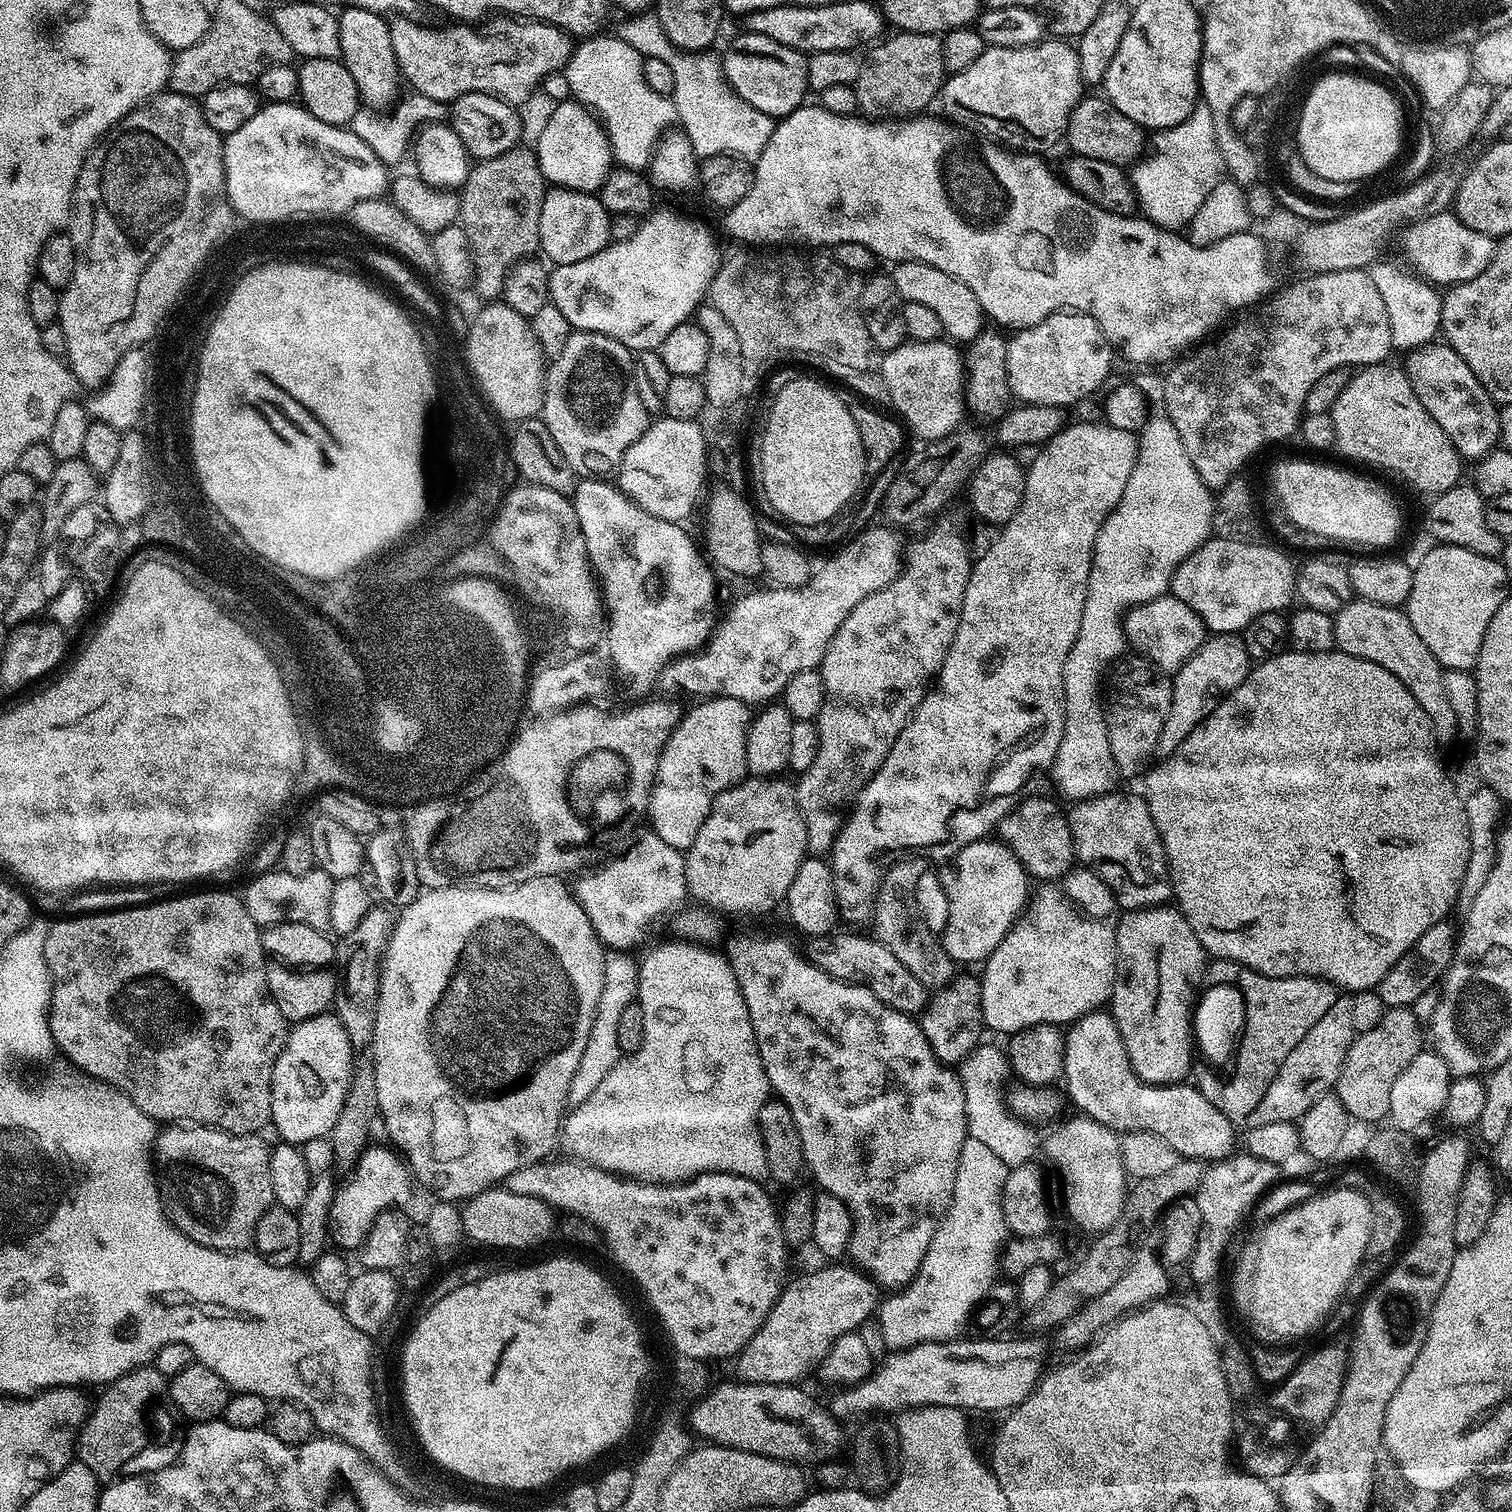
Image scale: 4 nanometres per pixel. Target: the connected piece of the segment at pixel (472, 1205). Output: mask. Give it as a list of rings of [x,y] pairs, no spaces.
[[[503,1186],[487,1188],[482,1194],[473,1196],[463,1205],[461,1211],[464,1223],[464,1236],[472,1239],[476,1244],[485,1244],[488,1248],[528,1248],[531,1244],[540,1244],[548,1235],[554,1232],[554,1220],[552,1224],[553,1209],[545,1200],[539,1200],[533,1196],[523,1196],[509,1192]]]

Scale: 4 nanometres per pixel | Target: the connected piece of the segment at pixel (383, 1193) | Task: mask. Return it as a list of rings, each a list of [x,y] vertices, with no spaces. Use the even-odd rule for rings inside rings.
[[[391,1147],[388,1148],[365,1148],[356,1167],[345,1179],[349,1180],[337,1191],[328,1215],[332,1227],[330,1240],[337,1249],[359,1249],[367,1238],[376,1215],[386,1208],[404,1206],[407,1202],[408,1195],[412,1192],[412,1184],[414,1185],[413,1177],[407,1163]]]

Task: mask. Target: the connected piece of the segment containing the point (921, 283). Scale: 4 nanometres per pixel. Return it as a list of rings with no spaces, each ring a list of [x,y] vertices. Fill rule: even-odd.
[[[901,260],[891,269],[890,275],[894,286],[898,286],[898,294],[905,304],[919,302],[927,306],[932,313],[938,314],[945,333],[953,341],[971,342],[979,338],[985,331],[986,317],[982,306],[978,306],[978,298],[970,291],[970,286],[958,282],[958,278],[950,278],[950,274],[942,274],[942,270],[934,270],[934,266],[926,266],[926,262]]]

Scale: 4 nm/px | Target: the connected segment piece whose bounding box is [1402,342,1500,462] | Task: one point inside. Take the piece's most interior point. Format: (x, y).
(1455, 399)

